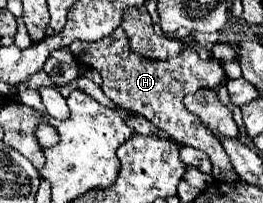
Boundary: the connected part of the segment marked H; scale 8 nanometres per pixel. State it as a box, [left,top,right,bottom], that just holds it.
[70,28,238,182]

